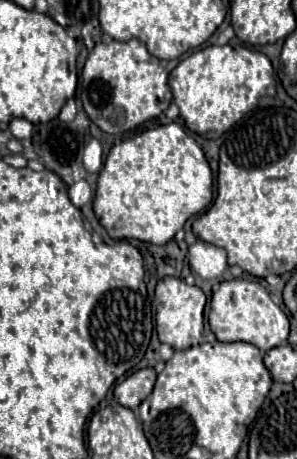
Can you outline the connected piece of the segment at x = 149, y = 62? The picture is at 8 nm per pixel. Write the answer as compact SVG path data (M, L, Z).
M138 39L128 43L108 41L98 43L82 69L80 99L90 121L106 133L124 133L140 123L158 117L170 104L172 93L168 84L169 72L162 61L148 53L146 45Z

